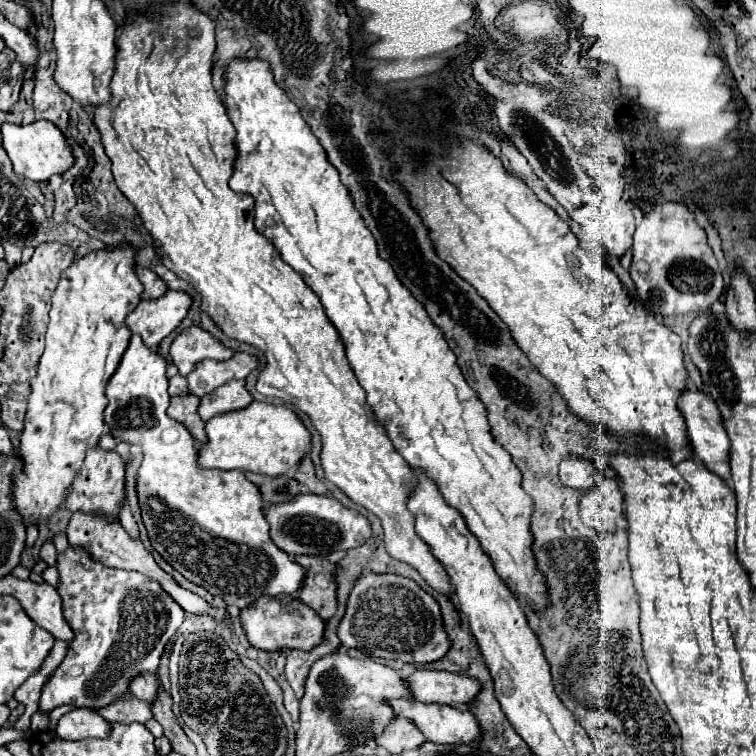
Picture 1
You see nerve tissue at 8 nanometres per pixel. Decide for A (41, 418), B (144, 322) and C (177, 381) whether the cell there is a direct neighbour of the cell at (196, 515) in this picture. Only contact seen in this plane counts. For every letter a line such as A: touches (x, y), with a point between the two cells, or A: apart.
A: touches (109, 383)
B: touches (144, 342)
C: touches (167, 388)

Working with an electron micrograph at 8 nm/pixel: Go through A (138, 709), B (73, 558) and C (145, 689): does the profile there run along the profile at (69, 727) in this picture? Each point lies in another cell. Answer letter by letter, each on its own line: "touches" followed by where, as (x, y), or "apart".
A: touches (104, 718)
B: touches (87, 708)
C: apart

